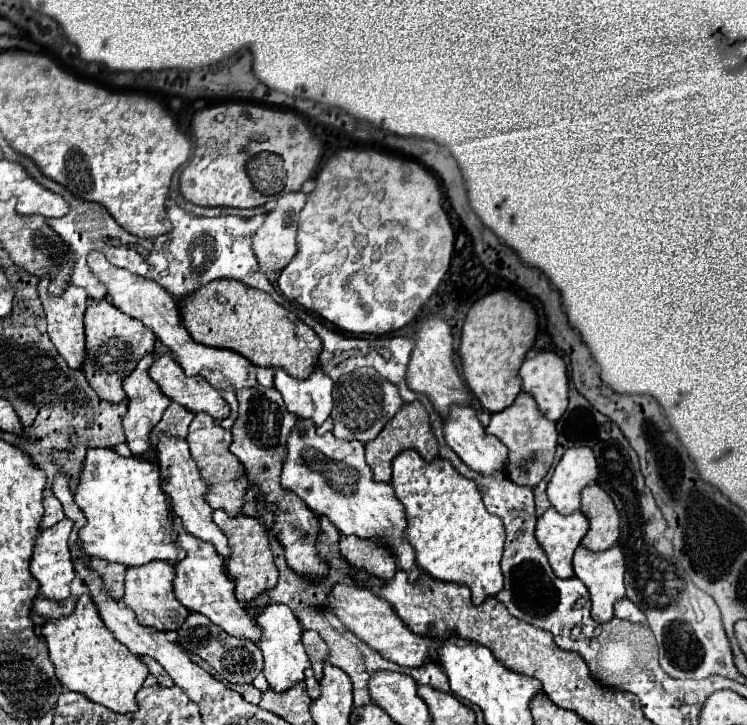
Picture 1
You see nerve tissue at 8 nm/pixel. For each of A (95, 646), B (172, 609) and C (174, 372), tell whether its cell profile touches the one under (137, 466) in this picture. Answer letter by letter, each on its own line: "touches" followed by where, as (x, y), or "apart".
A: apart
B: touches (151, 560)
C: apart

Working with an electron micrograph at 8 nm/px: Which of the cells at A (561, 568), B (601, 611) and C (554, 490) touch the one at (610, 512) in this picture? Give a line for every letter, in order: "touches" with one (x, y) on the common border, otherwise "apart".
A: touches (588, 527)
B: touches (599, 550)
C: touches (580, 493)

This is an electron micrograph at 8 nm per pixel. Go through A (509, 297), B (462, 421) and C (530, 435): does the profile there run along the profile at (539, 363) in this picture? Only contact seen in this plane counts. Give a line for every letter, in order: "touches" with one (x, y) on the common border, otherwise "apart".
A: touches (518, 374)
B: apart
C: touches (538, 406)

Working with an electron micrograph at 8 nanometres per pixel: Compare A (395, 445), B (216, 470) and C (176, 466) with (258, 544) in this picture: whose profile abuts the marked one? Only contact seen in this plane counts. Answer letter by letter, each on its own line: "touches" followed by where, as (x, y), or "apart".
A: apart
B: touches (226, 513)
C: touches (222, 532)

